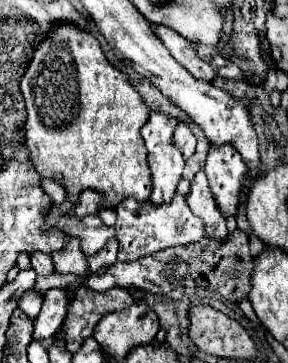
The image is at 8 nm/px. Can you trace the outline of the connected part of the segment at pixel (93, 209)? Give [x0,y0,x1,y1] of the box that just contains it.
[73,188,103,216]

